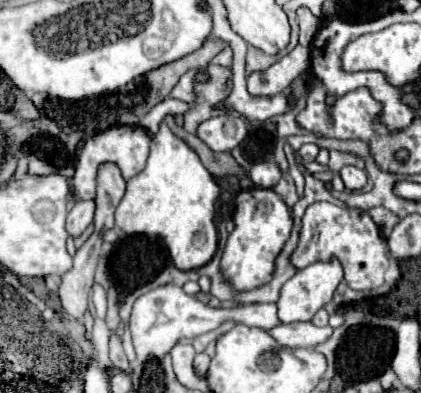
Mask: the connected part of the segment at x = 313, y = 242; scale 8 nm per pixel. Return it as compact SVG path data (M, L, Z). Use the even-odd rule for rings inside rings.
M316 202L308 206L302 218L298 246L292 252L290 262L296 270L302 270L314 262L330 262L332 258L342 264L344 284L348 284L352 290L372 290L382 286L384 274L390 266L386 242L366 212L356 208L340 208L330 202Z

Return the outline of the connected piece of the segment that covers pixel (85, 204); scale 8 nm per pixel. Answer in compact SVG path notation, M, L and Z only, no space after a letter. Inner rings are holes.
M78 200L76 206L70 210L66 220L66 230L72 238L78 238L92 224L94 208L96 208L94 200Z

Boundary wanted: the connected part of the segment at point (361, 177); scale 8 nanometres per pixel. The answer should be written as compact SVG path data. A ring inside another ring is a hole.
M344 166L340 170L340 176L342 176L348 190L360 190L366 184L366 172L356 166Z

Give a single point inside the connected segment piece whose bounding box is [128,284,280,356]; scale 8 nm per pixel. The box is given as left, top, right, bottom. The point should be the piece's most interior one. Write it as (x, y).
(159, 319)

